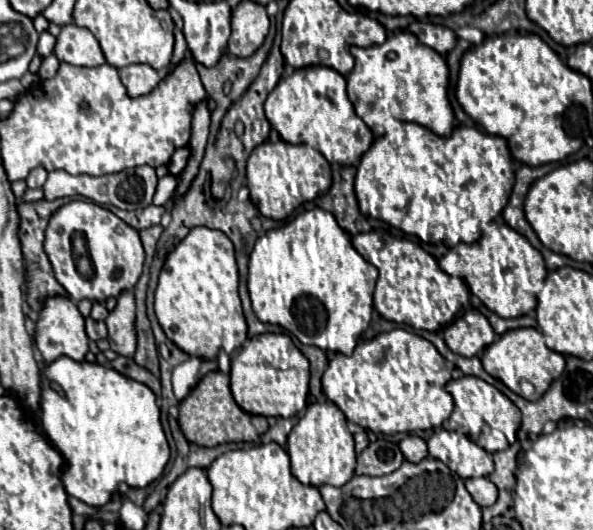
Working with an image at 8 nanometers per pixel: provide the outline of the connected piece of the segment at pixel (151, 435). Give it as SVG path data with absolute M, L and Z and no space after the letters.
M59 357L45 365L41 429L65 459L65 473L61 473L65 491L91 507L105 505L121 485L149 485L162 476L170 459L153 391L99 363Z

